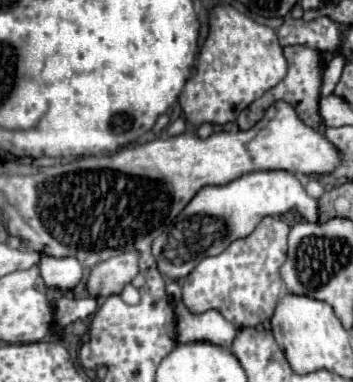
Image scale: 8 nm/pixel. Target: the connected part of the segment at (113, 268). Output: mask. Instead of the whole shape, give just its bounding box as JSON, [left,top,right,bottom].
[86,253,138,297]

